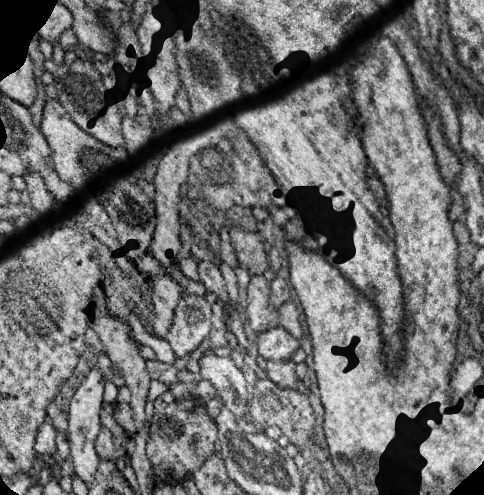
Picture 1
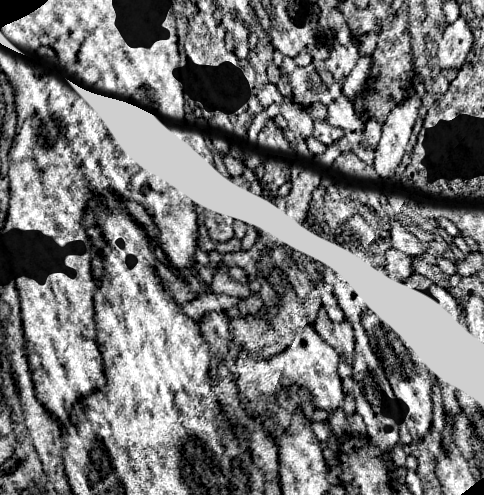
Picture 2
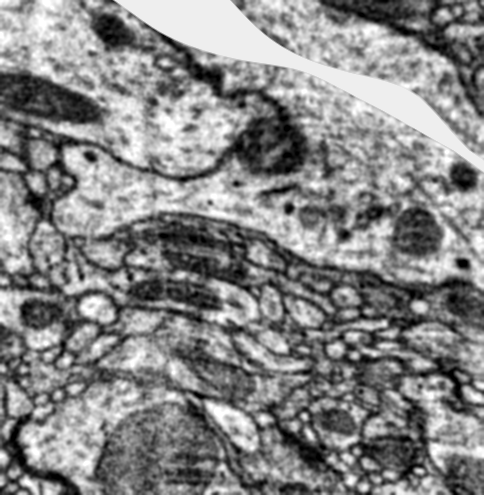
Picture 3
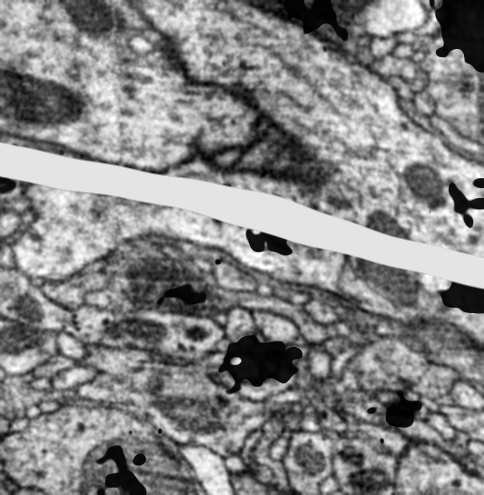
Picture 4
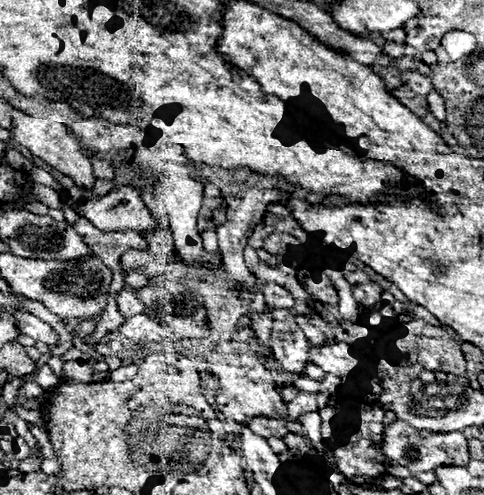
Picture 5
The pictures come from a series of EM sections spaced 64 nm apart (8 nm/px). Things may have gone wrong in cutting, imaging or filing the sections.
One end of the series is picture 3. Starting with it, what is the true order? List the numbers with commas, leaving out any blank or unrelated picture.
3, 4, 2, 5, 1

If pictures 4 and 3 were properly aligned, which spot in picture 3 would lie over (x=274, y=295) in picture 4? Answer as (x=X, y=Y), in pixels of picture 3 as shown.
(x=304, y=283)

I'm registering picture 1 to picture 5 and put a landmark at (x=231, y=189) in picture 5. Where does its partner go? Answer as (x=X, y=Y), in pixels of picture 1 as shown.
(x=242, y=156)

